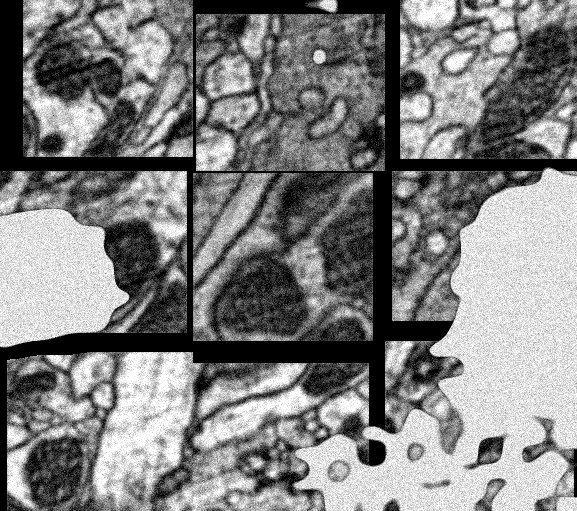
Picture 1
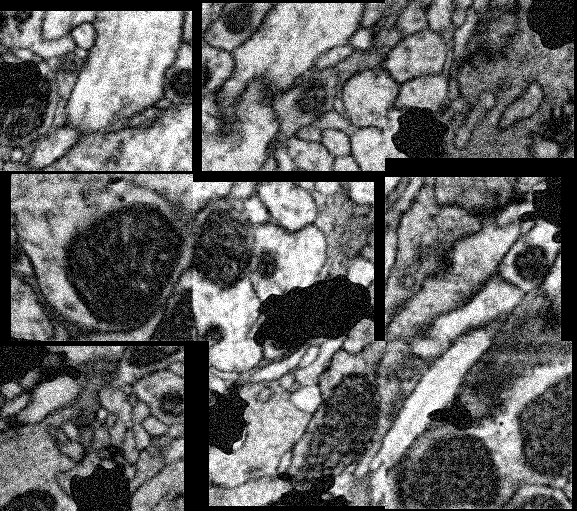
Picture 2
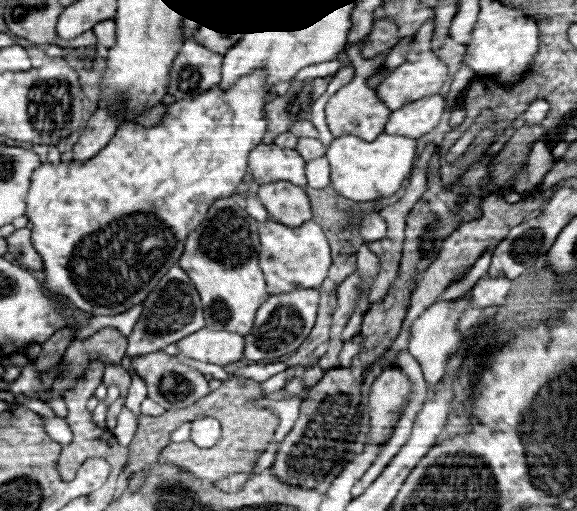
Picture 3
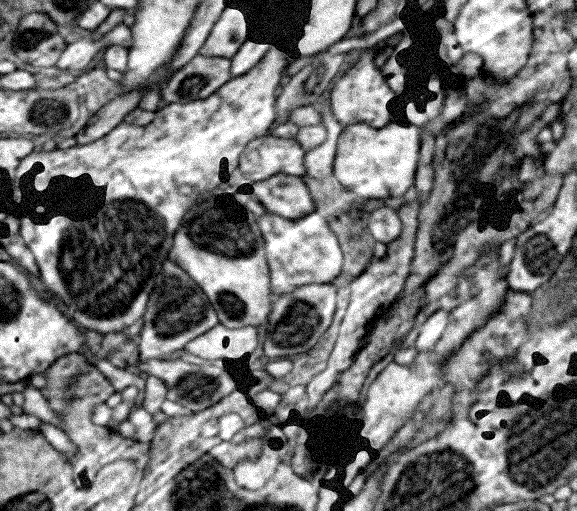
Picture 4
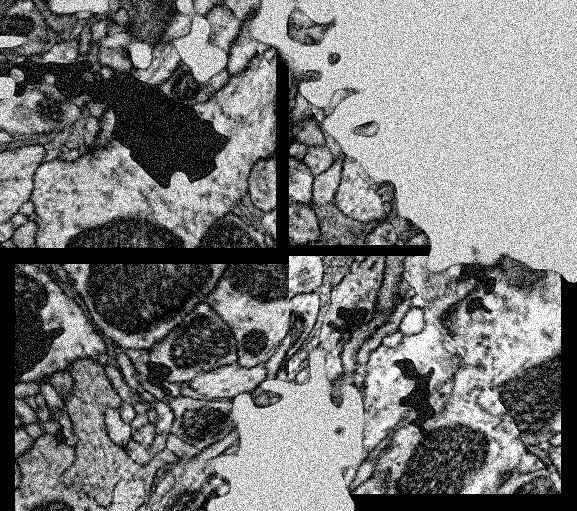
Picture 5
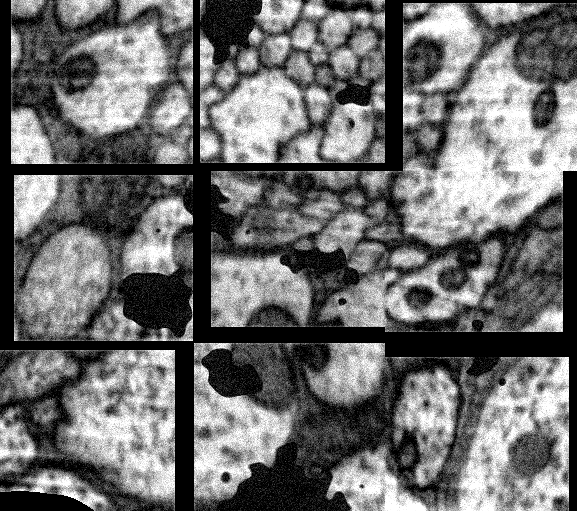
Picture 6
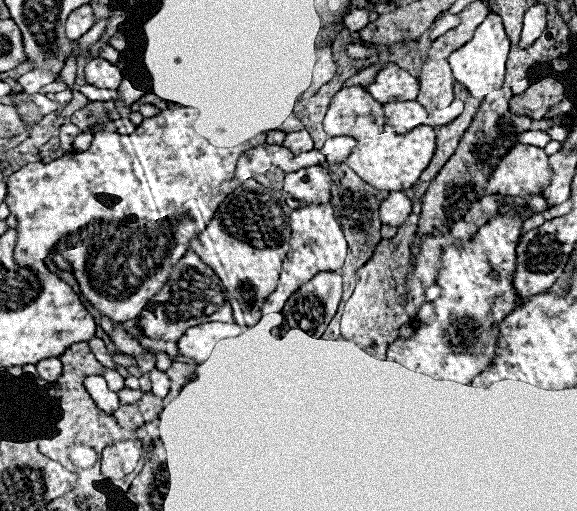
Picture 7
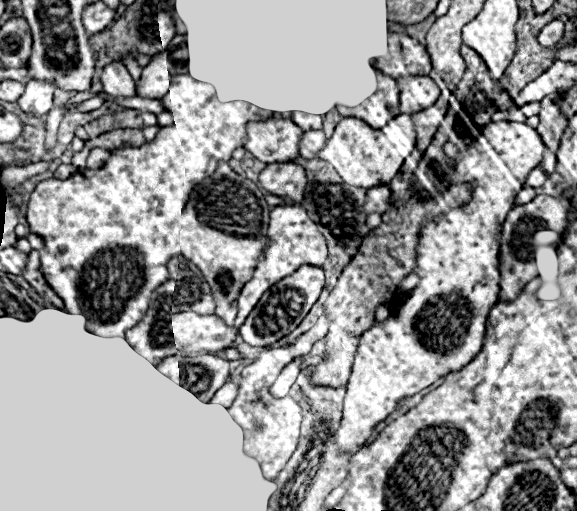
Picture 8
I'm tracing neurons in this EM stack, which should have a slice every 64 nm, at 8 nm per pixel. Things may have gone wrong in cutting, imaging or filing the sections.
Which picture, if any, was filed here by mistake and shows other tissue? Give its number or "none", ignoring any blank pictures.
6

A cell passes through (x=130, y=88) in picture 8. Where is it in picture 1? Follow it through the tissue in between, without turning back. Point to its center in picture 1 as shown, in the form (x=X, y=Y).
(x=103, y=397)

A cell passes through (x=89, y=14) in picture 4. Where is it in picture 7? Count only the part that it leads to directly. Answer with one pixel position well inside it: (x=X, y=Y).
(x=82, y=20)

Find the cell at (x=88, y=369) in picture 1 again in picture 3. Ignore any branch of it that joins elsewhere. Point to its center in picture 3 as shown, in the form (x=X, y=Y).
(x=102, y=5)

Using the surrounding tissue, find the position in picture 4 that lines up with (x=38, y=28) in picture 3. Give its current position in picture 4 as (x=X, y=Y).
(x=48, y=56)

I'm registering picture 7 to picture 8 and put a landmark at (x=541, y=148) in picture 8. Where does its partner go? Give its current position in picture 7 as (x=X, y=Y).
(x=556, y=174)

